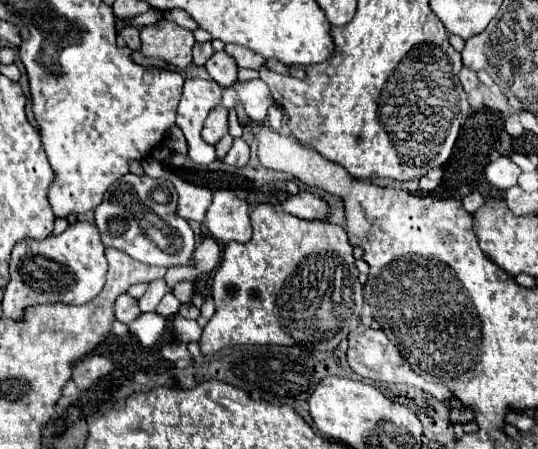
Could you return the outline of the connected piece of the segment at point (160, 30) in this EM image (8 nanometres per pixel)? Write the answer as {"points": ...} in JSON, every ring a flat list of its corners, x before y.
{"points":[[163,18,151,26,141,28,139,52,149,58,165,60,167,64,183,70,187,64,191,64,193,44,195,38,189,30]]}

